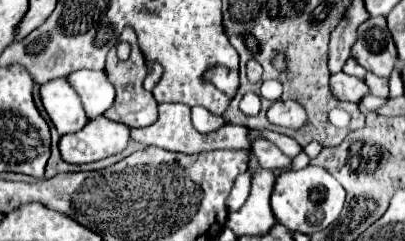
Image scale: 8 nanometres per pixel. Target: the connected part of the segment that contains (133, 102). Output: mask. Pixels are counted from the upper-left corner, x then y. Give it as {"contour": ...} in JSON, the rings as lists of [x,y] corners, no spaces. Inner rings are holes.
{"contour":[[[125,28],[121,40],[131,42],[131,58],[129,58],[129,62],[121,62],[121,60],[117,58],[117,50],[115,50],[115,48],[111,48],[109,54],[107,54],[105,72],[107,72],[107,78],[113,82],[113,86],[115,86],[115,90],[117,90],[117,98],[115,98],[115,104],[105,112],[105,116],[107,116],[109,120],[123,122],[123,124],[127,124],[129,128],[145,128],[145,126],[151,126],[151,124],[155,122],[155,118],[159,116],[159,112],[157,112],[157,106],[159,106],[159,104],[155,102],[153,94],[143,88],[143,80],[145,80],[147,68],[145,68],[145,60],[143,60],[143,54],[141,54],[141,50],[139,50],[139,44],[137,44],[137,34],[135,34],[135,30]]]}

